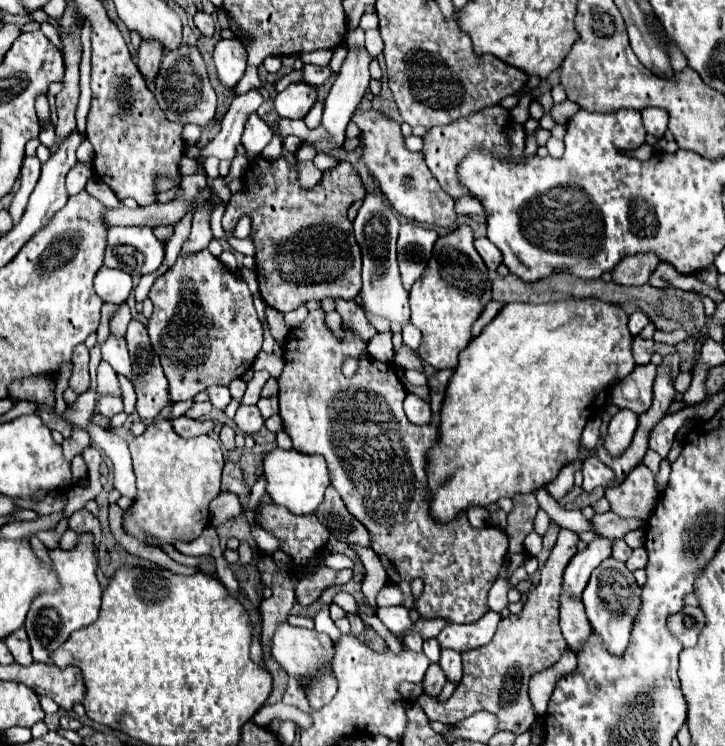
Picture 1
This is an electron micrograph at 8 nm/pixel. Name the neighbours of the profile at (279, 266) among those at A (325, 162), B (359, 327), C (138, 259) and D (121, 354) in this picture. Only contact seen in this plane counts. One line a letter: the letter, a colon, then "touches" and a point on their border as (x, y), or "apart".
A: touches (332, 167)
B: touches (344, 299)
C: apart
D: apart

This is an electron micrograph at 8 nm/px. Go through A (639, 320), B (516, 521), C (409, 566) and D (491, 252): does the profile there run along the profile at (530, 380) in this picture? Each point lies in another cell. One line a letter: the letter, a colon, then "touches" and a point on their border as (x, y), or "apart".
A: touches (628, 328)
B: touches (522, 493)
C: touches (431, 488)
D: apart

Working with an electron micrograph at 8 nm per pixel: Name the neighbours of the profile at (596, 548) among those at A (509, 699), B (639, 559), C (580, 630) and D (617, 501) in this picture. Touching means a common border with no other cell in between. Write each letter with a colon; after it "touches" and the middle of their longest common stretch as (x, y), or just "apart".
A: touches (563, 571)
B: apart
C: touches (570, 595)
D: apart

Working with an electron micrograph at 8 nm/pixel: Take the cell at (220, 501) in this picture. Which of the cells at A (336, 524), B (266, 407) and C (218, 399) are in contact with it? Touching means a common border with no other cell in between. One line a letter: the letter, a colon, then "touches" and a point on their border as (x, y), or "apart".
A: apart
B: apart
C: apart

